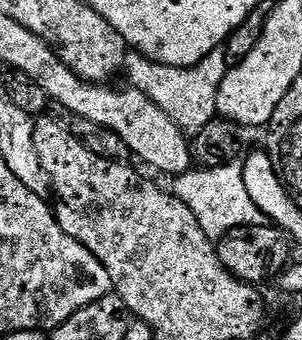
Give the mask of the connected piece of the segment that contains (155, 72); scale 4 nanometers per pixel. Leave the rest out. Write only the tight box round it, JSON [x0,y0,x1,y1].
[124,47,228,134]

